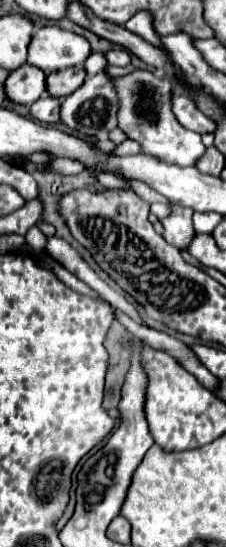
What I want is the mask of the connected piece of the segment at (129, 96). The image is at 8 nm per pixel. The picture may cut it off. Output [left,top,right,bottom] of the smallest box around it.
[112,69,206,167]

